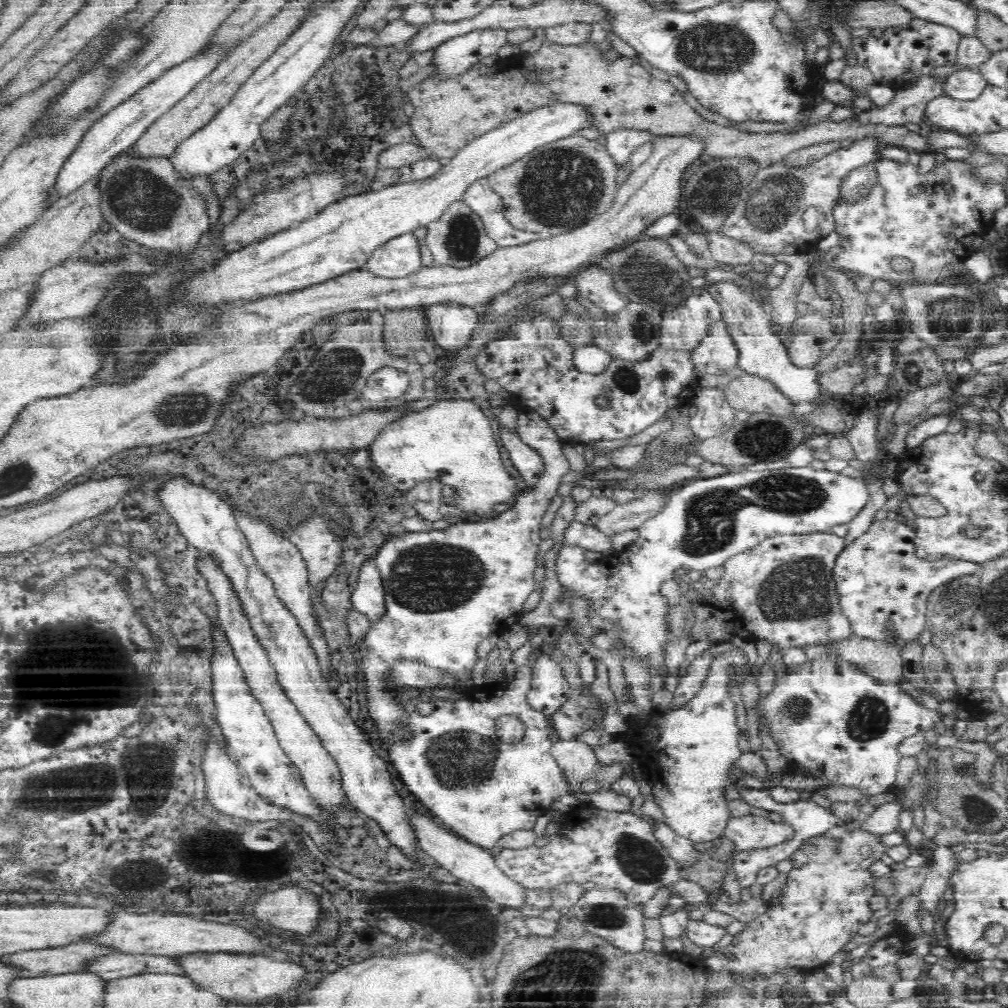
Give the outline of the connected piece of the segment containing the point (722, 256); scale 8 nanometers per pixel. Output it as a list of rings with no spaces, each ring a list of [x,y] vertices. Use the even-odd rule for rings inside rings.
[[[709,232],[708,239],[710,239],[711,256],[722,264],[732,266],[748,264],[756,253],[748,245],[720,236],[716,232]]]

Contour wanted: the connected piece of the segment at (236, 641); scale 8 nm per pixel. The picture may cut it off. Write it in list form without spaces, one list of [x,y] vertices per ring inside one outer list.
[[[205,556],[204,562],[200,562],[198,565],[208,579],[210,592],[214,593],[216,601],[218,601],[218,611],[221,615],[227,644],[242,669],[252,696],[262,705],[265,717],[271,722],[279,747],[285,752],[291,764],[300,771],[311,798],[320,802],[327,810],[334,810],[336,806],[340,806],[346,800],[343,792],[341,792],[341,776],[334,759],[323,748],[319,738],[315,736],[315,732],[307,725],[307,722],[301,718],[298,709],[287,700],[286,695],[279,688],[266,655],[259,648],[259,644],[251,633],[250,625],[247,624],[248,621],[244,619],[242,611],[239,610],[239,602],[235,600],[235,594],[231,590],[227,578],[223,577],[223,574],[219,572],[217,566],[208,556]]]

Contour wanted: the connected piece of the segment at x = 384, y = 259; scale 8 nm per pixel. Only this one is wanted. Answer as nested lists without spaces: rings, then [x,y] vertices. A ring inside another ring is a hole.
[[[414,231],[397,236],[374,250],[365,269],[384,278],[402,278],[422,268],[420,240]]]

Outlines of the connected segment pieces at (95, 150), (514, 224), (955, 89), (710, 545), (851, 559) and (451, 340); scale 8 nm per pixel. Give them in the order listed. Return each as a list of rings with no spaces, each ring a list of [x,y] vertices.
[[[208,52],[206,56],[196,54],[188,62],[184,62],[173,70],[168,70],[160,80],[136,94],[134,98],[130,98],[129,102],[124,102],[122,106],[118,106],[118,109],[106,114],[105,118],[98,120],[92,126],[92,130],[86,134],[86,138],[82,140],[82,145],[78,147],[72,157],[68,158],[62,172],[58,174],[56,187],[62,191],[60,198],[98,174],[98,171],[102,171],[107,164],[112,163],[115,157],[136,142],[157,118],[166,114],[171,106],[181,101],[222,60],[224,58],[219,58],[213,52]]]
[[[575,133],[543,144],[486,177],[499,196],[499,210],[510,226],[523,235],[534,233],[547,239],[570,232],[610,210],[619,189],[619,165],[606,146]]]
[[[959,69],[943,78],[941,96],[958,101],[970,101],[978,98],[988,84],[979,69]]]
[[[807,467],[748,473],[734,468],[732,472],[736,474],[724,474],[720,478],[706,480],[695,479],[676,488],[670,504],[658,516],[640,526],[640,540],[617,555],[588,562],[581,548],[559,550],[555,563],[558,584],[574,598],[586,600],[600,620],[610,622],[606,631],[611,629],[615,634],[611,652],[621,663],[637,662],[654,675],[664,675],[668,664],[666,648],[678,637],[670,627],[670,610],[673,606],[662,597],[662,584],[666,580],[673,580],[682,572],[700,570],[702,573],[722,566],[736,554],[751,551],[770,537],[830,531],[834,526],[849,523],[864,510],[869,499],[862,478],[849,478],[827,470],[816,471]]]
[[[901,519],[873,522],[869,529],[851,540],[835,558],[832,569],[835,589],[844,616],[852,624],[855,636],[881,642],[904,650],[908,644],[916,642],[920,634],[927,630],[927,609],[929,596],[938,586],[946,585],[960,576],[974,575],[980,571],[980,565],[962,560],[933,560],[922,558],[916,549],[915,532]]]
[[[432,306],[424,308],[429,329],[437,346],[451,355],[466,346],[478,322],[475,309],[461,306]]]

